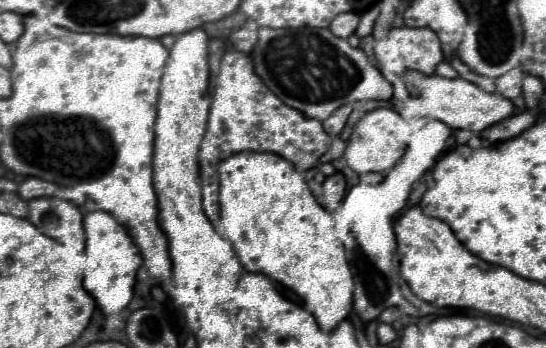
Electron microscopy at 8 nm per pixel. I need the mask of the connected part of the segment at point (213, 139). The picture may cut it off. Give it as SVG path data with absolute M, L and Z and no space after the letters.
M227 51L221 59L221 69L215 83L207 133L199 149L201 169L201 193L203 209L211 221L219 211L219 163L241 151L269 151L291 161L297 171L313 169L319 157L329 149L331 137L325 133L321 121L303 117L297 109L291 109L263 85L261 77L253 69L249 53Z

